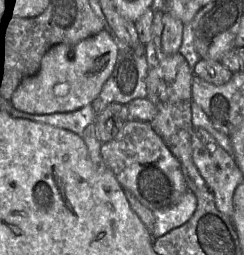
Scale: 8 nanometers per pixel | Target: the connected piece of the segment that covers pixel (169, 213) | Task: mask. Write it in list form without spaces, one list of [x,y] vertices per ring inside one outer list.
[[[186,191],[180,200],[169,207],[152,210],[155,224],[151,232],[154,239],[161,237],[174,228],[185,224],[197,208],[197,198],[192,191]]]

